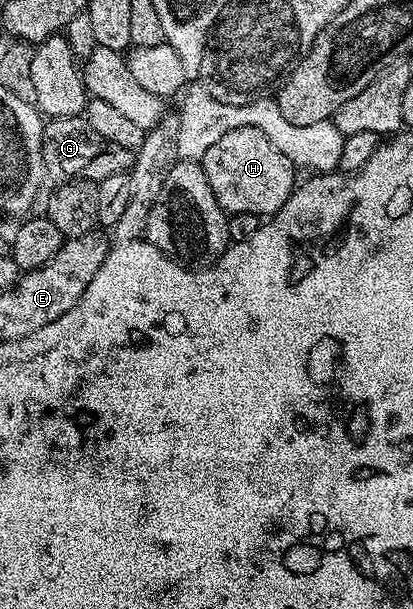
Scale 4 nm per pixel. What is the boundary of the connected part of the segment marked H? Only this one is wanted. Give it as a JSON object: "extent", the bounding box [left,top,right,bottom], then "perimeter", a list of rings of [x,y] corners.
{"extent":[201,128,297,218],"perimeter":[[[260,128],[229,130],[206,150],[201,163],[217,202],[228,214],[236,212],[270,218],[297,187],[295,165],[285,158],[282,147]]]}

